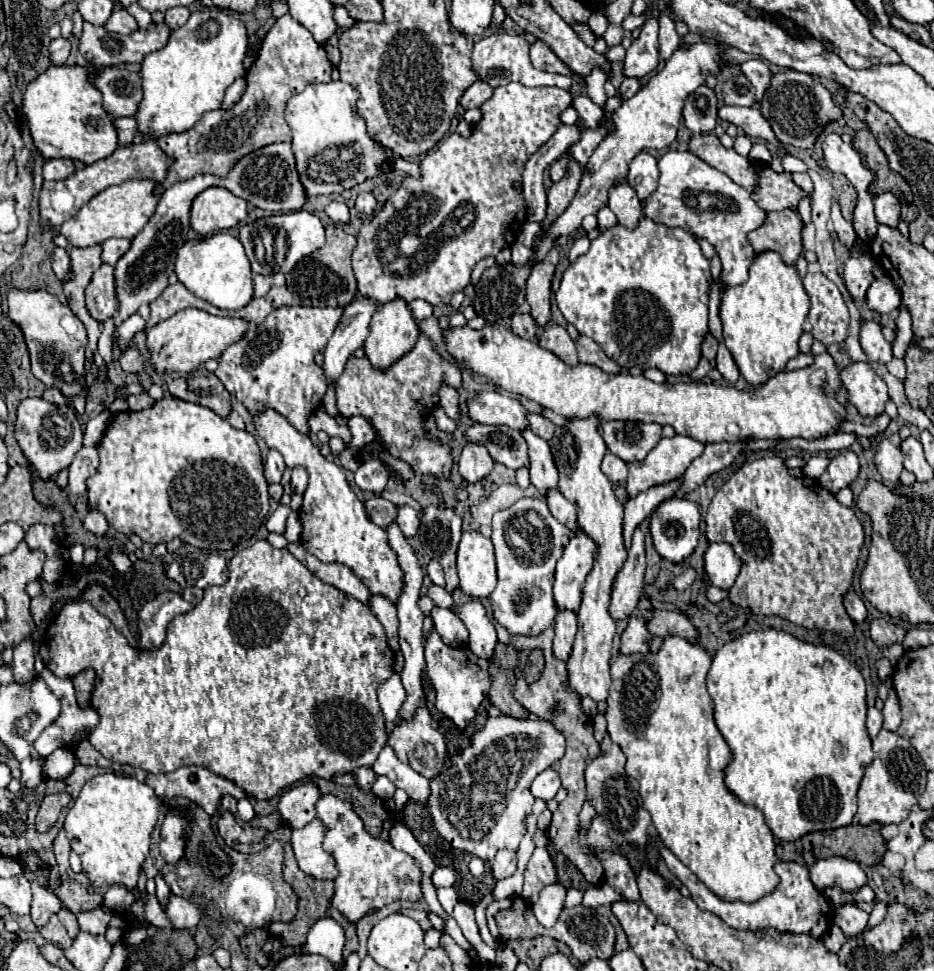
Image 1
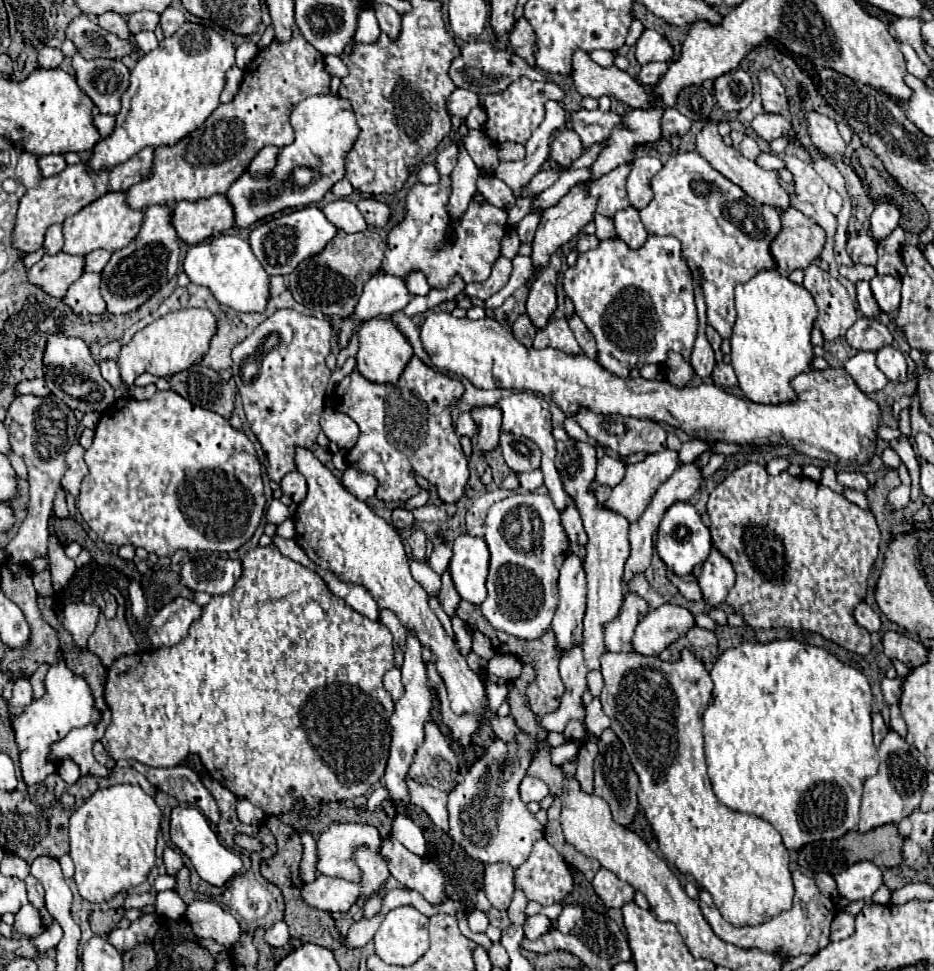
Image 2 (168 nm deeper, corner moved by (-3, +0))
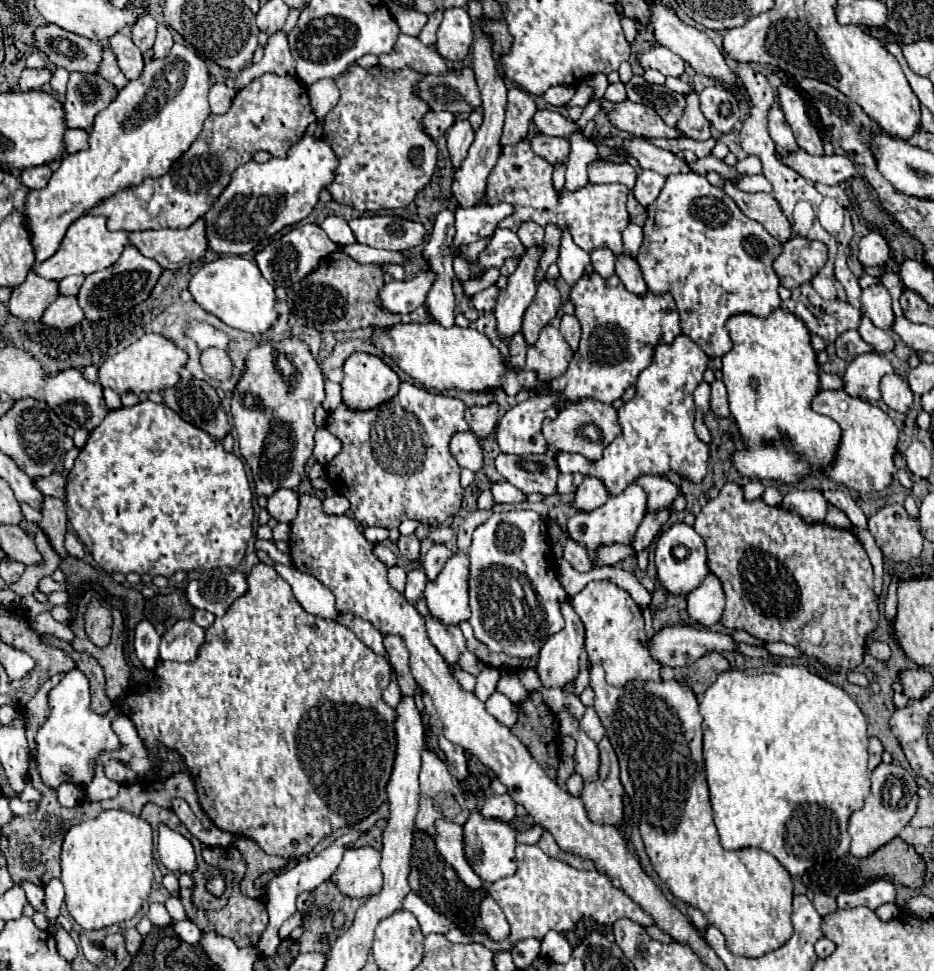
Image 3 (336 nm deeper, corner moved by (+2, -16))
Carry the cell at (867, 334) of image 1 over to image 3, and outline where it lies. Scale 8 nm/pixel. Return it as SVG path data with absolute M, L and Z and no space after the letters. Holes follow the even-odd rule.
M890 374L882 378L882 400L896 412L910 412L914 406L914 394L910 392L910 386L906 384L904 378L898 374Z

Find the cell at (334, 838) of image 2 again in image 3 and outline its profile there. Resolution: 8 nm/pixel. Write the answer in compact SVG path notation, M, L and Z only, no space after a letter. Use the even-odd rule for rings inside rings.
M348 848L332 882L350 898L368 898L382 890L380 852L366 848Z

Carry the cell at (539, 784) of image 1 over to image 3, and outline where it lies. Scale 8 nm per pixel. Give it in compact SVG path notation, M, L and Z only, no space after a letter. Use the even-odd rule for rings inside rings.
M508 794L490 796L490 798L486 798L480 814L484 818L496 818L502 822L510 822L516 816L516 802Z

